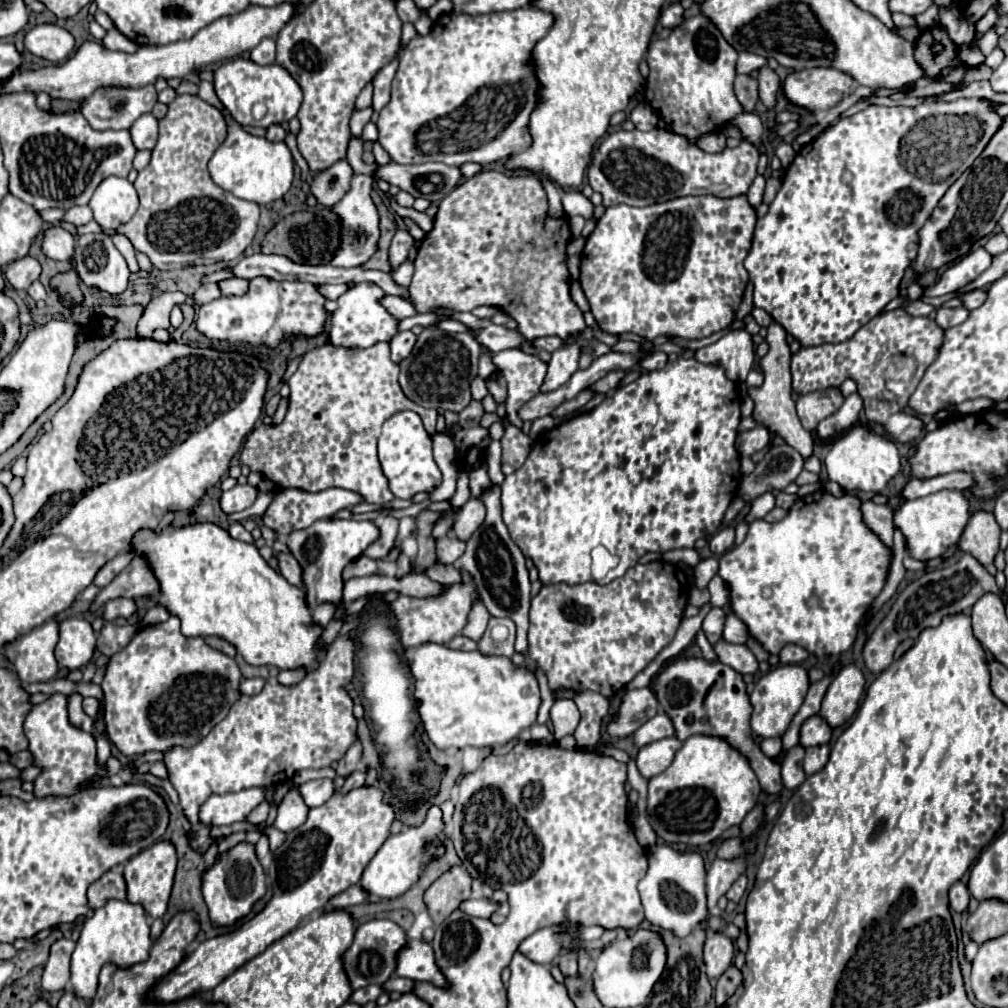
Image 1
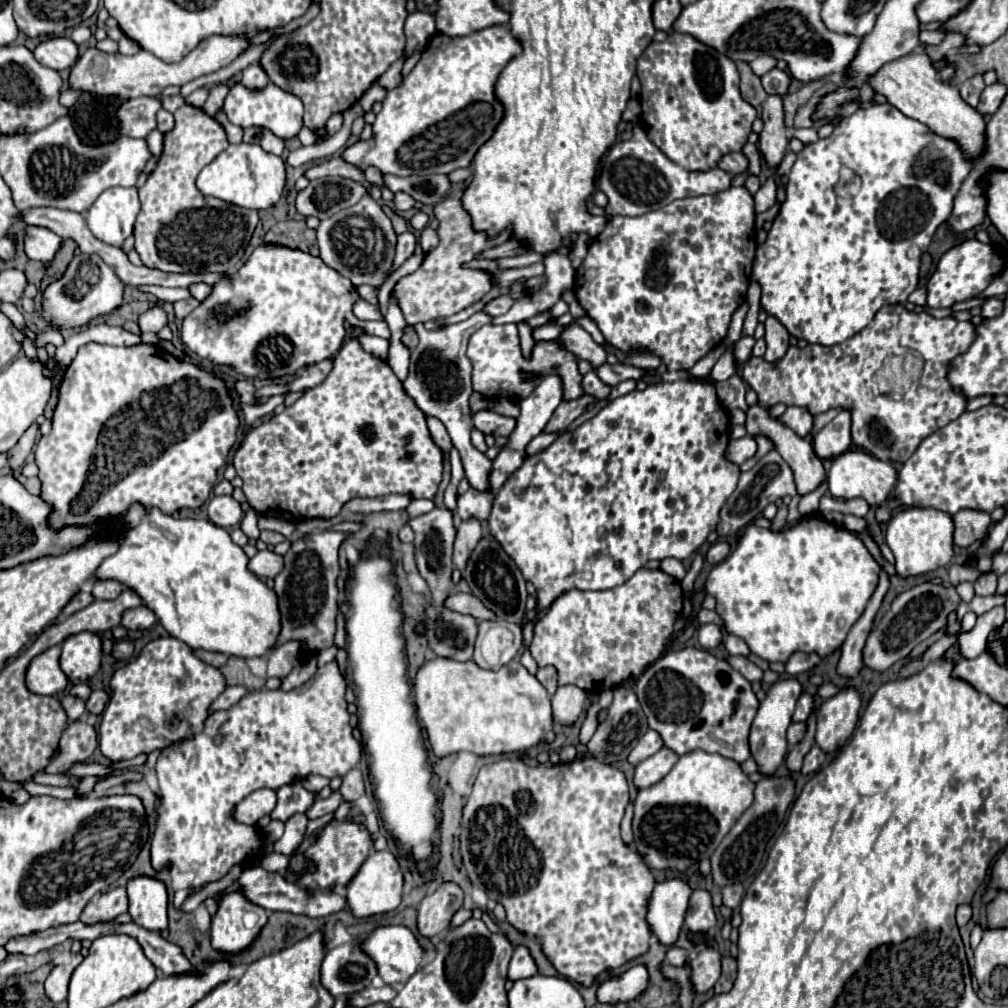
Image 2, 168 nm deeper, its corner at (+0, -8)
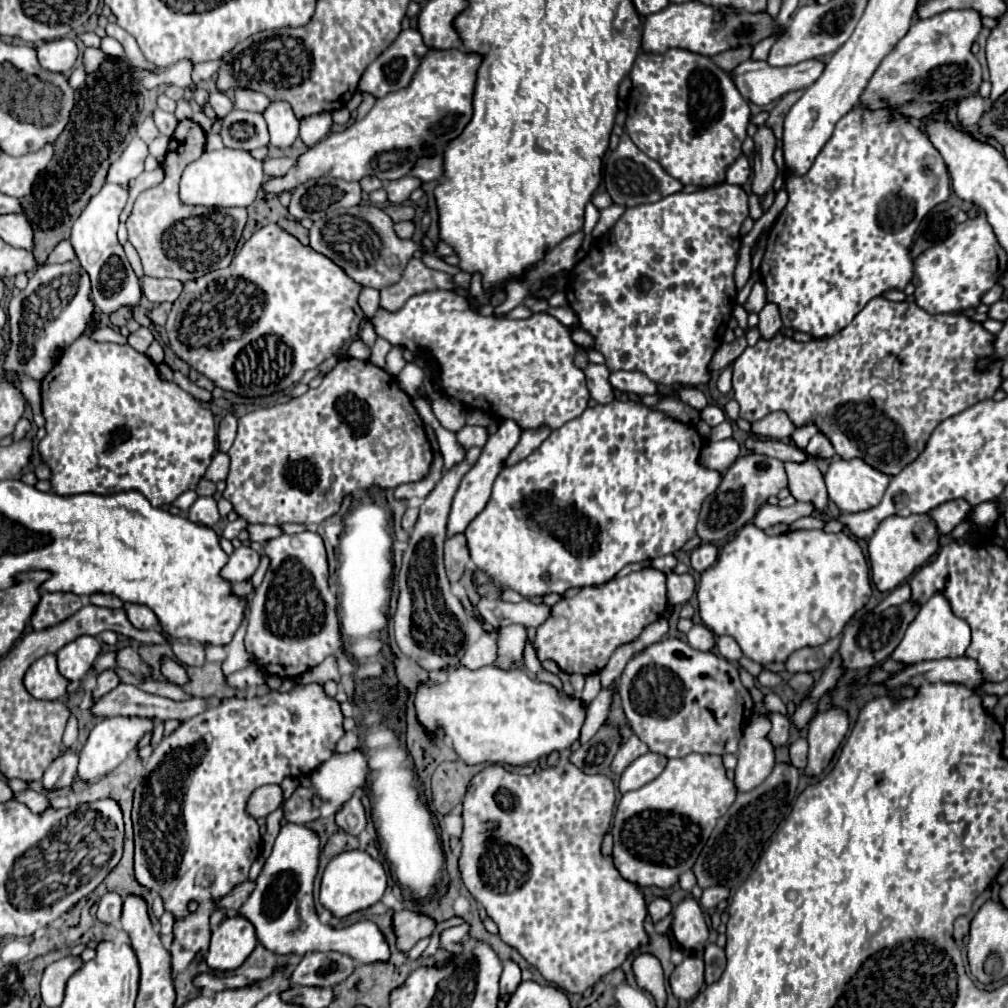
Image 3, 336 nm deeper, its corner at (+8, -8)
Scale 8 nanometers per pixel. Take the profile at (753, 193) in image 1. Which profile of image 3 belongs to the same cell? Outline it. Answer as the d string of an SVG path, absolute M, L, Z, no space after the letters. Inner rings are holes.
M741 154L737 158L735 164L731 164L727 168L727 180L729 184L737 184L737 186L743 186L747 180L749 180L749 174L751 174L751 166L749 166L749 160L745 154Z

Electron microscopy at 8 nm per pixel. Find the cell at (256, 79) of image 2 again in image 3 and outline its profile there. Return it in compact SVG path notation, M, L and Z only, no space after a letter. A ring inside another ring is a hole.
M237 90L235 92L235 108L249 110L249 112L265 112L265 108L271 104L271 100L265 94L253 92L253 90Z

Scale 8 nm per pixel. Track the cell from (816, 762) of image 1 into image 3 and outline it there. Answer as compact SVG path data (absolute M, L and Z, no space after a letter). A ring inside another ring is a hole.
M797 738L797 740L791 744L789 752L791 752L791 764L793 764L795 768L803 770L805 764L807 764L807 738Z

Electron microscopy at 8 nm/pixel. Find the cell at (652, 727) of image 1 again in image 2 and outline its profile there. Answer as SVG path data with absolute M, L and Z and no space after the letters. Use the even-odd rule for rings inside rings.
M647 730L645 736L637 742L637 746L631 750L631 754L629 754L627 760L635 766L635 764L639 764L643 758L649 758L649 756L655 754L657 750L661 750L663 746L665 746L665 744L663 744L661 734L655 732L655 730Z

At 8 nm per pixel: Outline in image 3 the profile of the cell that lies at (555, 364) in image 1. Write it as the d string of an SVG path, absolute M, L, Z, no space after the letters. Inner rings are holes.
M503 420L503 422L499 424L499 430L497 430L493 436L489 436L487 444L483 446L483 452L481 452L479 460L477 460L475 466L463 476L463 480L461 480L461 484L459 484L459 490L457 490L455 498L453 498L453 506L451 506L449 520L447 520L447 536L449 536L449 538L455 536L455 534L461 534L461 532L469 526L469 522L475 518L475 514L479 514L479 512L485 508L485 504L487 504L487 500L489 500L489 496L491 496L491 486L493 486L497 474L503 470L503 462L505 462L507 454L509 454L509 452L515 448L515 444L519 442L519 434L521 434L521 430L519 430L519 426L517 426L515 422Z

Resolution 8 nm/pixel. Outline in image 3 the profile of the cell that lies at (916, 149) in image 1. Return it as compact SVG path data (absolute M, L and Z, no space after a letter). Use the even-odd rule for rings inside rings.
M855 106L847 116L843 116L837 122L833 136L829 138L829 142L823 146L819 156L815 158L811 170L803 176L787 178L787 194L789 194L789 202L787 202L785 210L779 214L779 218L775 220L773 228L767 234L767 250L765 250L765 256L761 260L761 280L767 286L767 300L775 302L779 306L785 328L807 332L813 338L823 338L823 336L833 336L839 330L843 330L853 320L853 316L859 314L859 310L863 310L863 306L871 298L881 296L885 290L891 290L891 288L903 290L911 282L913 260L909 256L909 250L911 250L911 244L913 244L913 234L919 228L919 222L923 220L923 216L933 206L947 200L947 196L949 196L949 174L947 174L947 166L945 166L941 154L929 142L929 138L919 130L917 124L911 124L905 118L899 118L899 114L895 114L895 118L891 118L891 114L883 114L883 110L871 112L871 110L863 110L863 108ZM791 312L795 314L793 318L789 318Z

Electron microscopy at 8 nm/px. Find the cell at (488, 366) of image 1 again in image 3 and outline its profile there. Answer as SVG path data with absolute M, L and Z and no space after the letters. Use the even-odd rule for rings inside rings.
M431 290L411 296L397 312L379 308L377 314L369 318L369 322L373 324L377 336L385 338L387 342L411 352L425 350L433 358L433 362L437 360L441 370L439 380L443 384L443 394L459 400L469 410L491 412L503 420L515 420L521 430L541 426L557 430L587 408L589 392L583 370L575 368L573 364L577 344L571 340L571 328L563 326L555 316L547 312L537 312L527 320L485 318L473 312L467 298L457 294L455 290Z

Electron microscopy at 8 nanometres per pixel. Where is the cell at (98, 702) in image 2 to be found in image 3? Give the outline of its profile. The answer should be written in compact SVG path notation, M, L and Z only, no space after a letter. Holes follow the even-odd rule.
M109 668L109 670L105 670L105 672L101 672L101 674L97 676L97 686L95 686L95 690L93 690L95 700L99 700L103 694L107 694L109 690L113 690L113 688L119 684L115 678L119 678L119 676L117 676L117 672L115 672L113 668Z

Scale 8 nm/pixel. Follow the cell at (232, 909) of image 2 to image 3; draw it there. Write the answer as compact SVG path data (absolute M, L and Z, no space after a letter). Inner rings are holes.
M237 914L227 916L219 928L213 930L211 948L207 952L207 966L211 970L229 972L239 968L257 946L255 928Z

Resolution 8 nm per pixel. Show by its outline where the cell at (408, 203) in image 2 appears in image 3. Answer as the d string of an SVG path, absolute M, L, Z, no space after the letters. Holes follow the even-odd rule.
M403 176L385 184L385 192L391 204L403 204L409 200L409 194L421 186L421 180L415 176Z

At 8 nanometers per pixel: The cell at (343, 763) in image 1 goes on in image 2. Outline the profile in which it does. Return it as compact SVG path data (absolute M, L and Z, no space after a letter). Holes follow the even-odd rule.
M357 768L349 770L349 772L343 776L343 784L341 784L339 792L341 792L343 800L357 800L357 798L365 792L365 788L363 788L363 778L361 778L361 770L357 770Z

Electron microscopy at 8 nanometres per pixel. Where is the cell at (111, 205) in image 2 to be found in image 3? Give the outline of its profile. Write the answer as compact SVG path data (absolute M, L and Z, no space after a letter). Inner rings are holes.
M105 184L97 196L91 198L87 208L81 212L77 222L71 230L71 246L77 254L77 260L81 268L91 278L91 294L95 306L103 314L113 314L121 306L137 306L141 300L141 288L139 278L135 276L123 246L117 240L117 226L119 226L119 214L123 212L127 204L127 190L123 190L117 184Z

